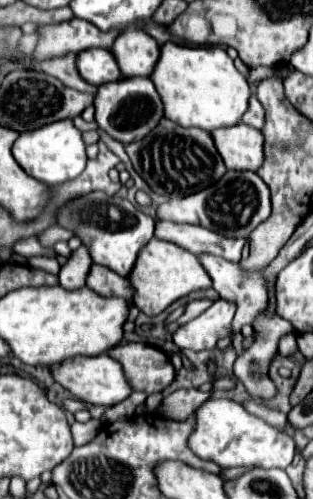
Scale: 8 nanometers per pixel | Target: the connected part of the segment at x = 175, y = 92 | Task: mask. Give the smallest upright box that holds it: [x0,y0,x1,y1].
[150,41,252,131]

